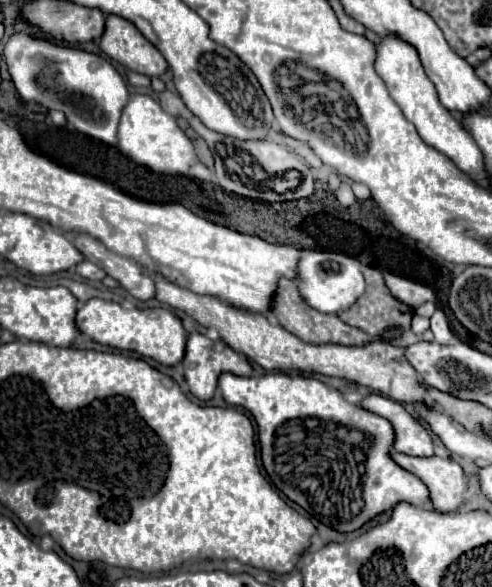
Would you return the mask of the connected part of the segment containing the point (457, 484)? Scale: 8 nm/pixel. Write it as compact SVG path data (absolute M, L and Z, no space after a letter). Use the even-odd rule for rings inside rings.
M390 452L392 460L404 470L416 474L428 488L434 510L454 512L462 504L462 494L466 490L466 478L458 462L450 458L430 456L418 458L400 452Z

